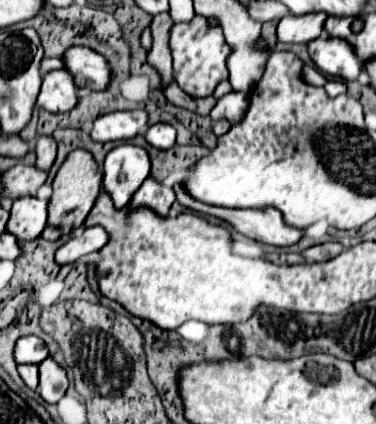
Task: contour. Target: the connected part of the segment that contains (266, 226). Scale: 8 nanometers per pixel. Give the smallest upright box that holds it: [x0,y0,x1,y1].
[174,184,304,246]

